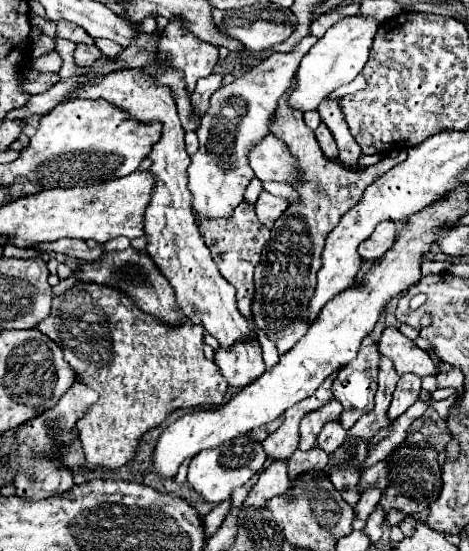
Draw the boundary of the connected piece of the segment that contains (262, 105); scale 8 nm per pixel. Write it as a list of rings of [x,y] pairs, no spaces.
[[[307,35],[287,53],[273,51],[245,75],[215,91],[215,95],[211,97],[211,107],[203,115],[197,129],[201,147],[191,157],[191,165],[187,169],[189,189],[193,193],[193,209],[197,215],[229,217],[231,209],[241,203],[245,189],[253,179],[253,169],[247,163],[247,151],[251,151],[251,147],[269,133],[279,97],[289,89],[289,81],[293,79],[299,61],[315,43],[317,37]]]

